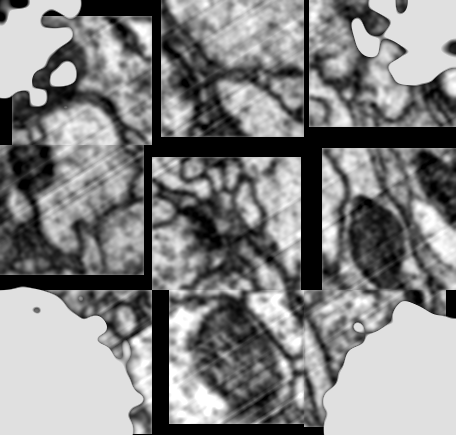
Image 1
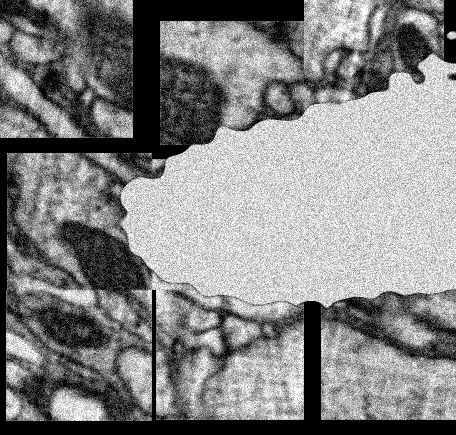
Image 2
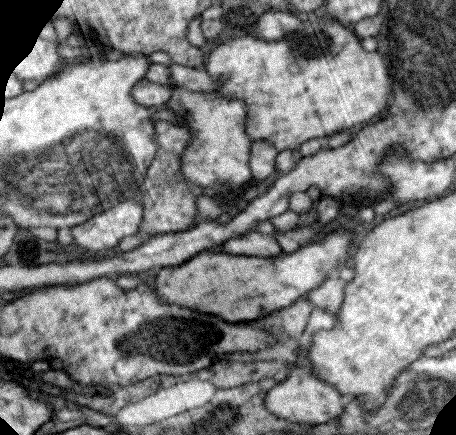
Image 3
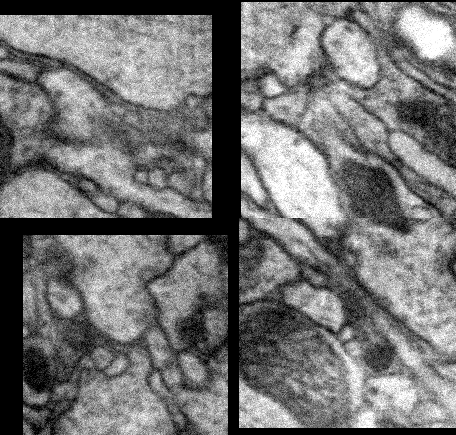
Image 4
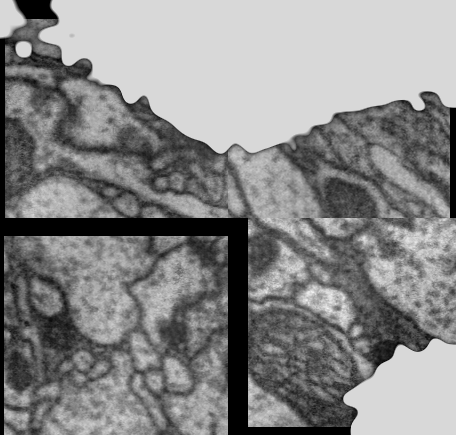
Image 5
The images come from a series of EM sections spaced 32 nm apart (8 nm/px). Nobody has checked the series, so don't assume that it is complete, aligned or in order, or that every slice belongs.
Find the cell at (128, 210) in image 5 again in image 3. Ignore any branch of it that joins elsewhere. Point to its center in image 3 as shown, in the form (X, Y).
(309, 147)

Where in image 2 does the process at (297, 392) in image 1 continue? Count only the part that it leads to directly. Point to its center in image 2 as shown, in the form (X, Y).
(74, 79)

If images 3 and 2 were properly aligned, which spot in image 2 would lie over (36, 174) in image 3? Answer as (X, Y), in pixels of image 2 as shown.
(115, 36)

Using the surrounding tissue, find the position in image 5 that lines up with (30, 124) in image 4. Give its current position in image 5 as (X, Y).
(51, 129)

